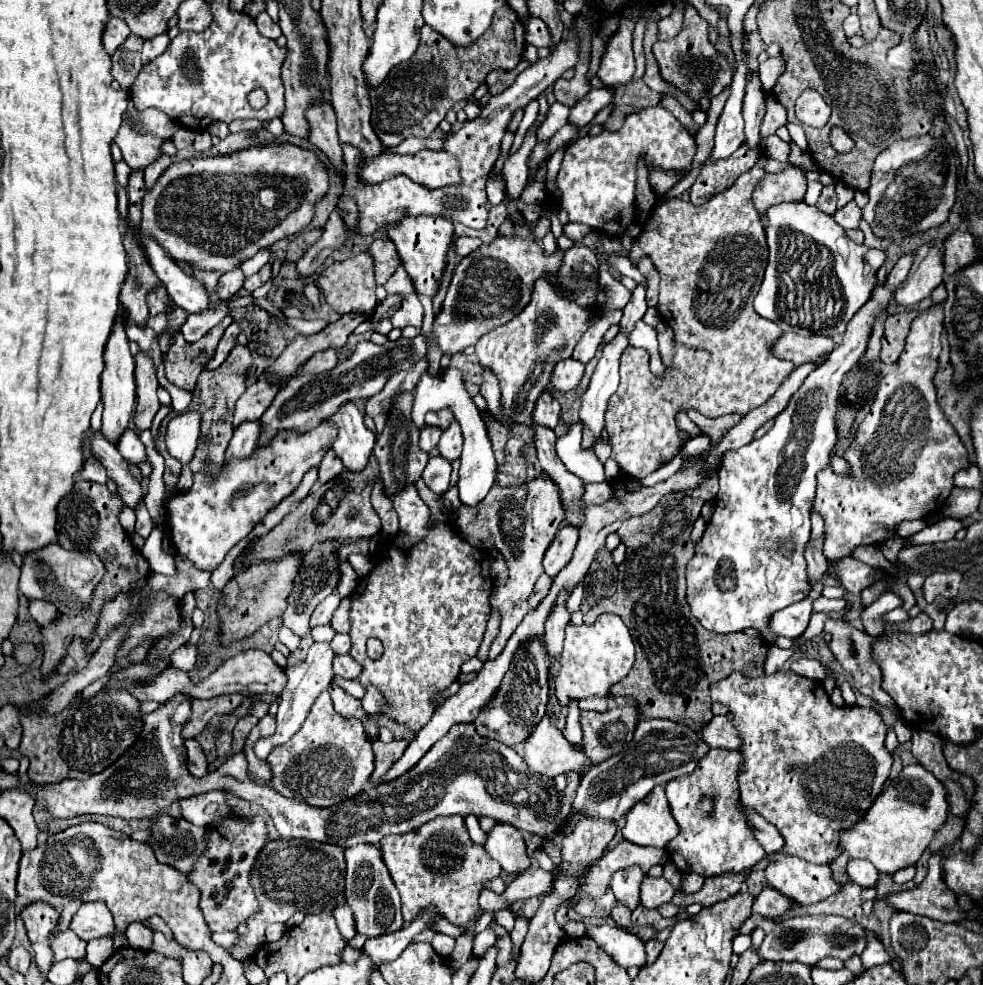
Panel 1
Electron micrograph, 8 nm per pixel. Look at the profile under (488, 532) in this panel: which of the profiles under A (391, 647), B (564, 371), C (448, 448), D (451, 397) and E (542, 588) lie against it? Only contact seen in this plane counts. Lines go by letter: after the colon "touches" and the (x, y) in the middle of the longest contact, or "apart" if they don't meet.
A: touches (465, 538)
B: apart
C: apart
D: touches (480, 501)
E: touches (532, 589)

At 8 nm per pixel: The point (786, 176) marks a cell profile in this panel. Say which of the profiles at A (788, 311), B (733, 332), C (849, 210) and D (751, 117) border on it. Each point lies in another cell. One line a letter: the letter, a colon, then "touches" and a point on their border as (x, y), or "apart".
A: touches (782, 202)
B: touches (751, 196)
C: apart
D: apart

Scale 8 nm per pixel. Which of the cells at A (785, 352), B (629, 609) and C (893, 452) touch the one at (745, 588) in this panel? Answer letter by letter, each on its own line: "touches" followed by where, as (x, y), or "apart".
A: touches (829, 355)
B: touches (689, 606)
C: touches (816, 486)

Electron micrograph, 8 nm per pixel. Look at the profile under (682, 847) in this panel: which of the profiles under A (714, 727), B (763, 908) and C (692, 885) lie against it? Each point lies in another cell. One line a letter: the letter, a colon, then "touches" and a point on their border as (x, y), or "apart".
A: touches (725, 749)
B: apart
C: touches (695, 873)

